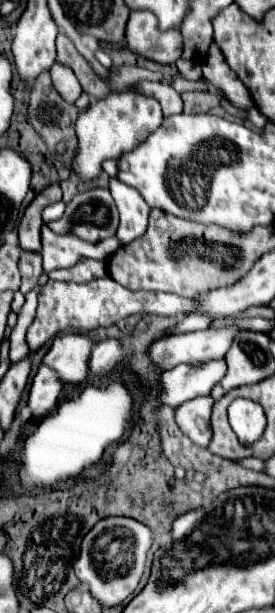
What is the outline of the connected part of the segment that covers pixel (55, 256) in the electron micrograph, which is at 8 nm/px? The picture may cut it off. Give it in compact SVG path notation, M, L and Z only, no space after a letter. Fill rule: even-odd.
M42 226L42 260L44 270L56 270L56 268L70 268L78 264L80 260L108 260L116 248L120 246L120 240L116 236L90 244L80 240L74 234L58 236L48 226Z

